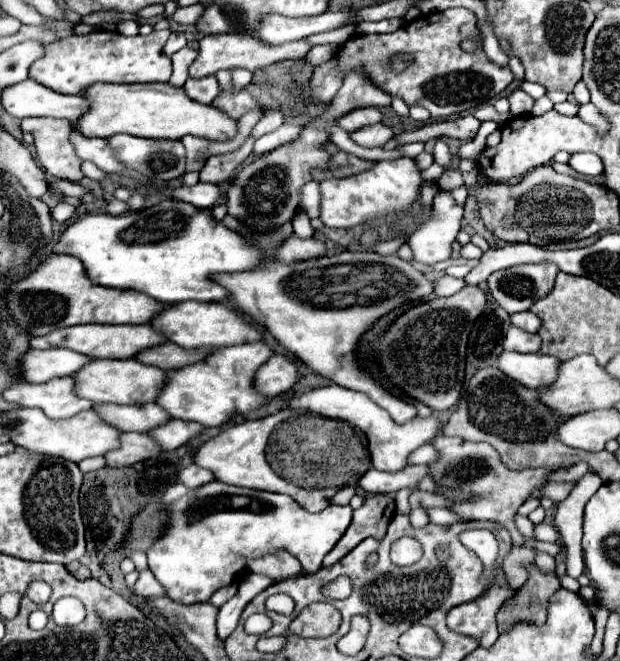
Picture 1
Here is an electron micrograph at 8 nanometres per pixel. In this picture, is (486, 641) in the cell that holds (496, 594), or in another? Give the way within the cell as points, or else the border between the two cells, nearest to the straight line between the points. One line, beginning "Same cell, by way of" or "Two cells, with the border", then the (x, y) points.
Same cell, by way of (490, 623), (488, 637)

